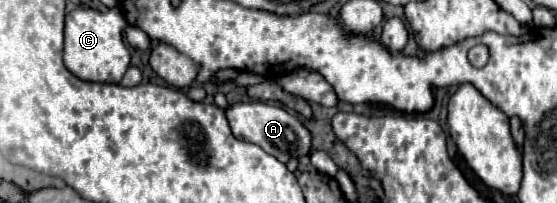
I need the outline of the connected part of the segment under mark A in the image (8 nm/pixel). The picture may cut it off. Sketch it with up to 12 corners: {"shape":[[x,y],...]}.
{"shape":[[263,101],[225,109],[231,133],[287,163],[311,133]]}

